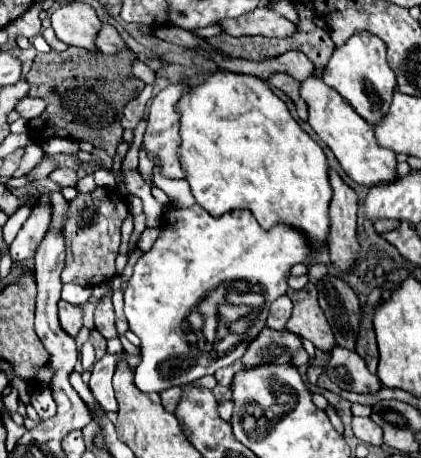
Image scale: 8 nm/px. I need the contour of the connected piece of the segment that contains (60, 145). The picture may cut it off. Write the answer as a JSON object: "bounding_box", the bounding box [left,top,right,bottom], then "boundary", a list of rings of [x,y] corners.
{"bounding_box":[41,138,79,160],"boundary":[[[53,138],[53,140],[45,140],[41,144],[41,148],[45,154],[69,154],[77,160],[75,152],[79,150],[79,144],[73,140],[67,140],[67,138]]]}

